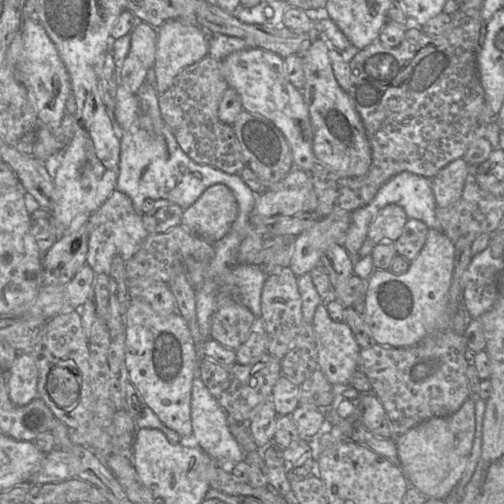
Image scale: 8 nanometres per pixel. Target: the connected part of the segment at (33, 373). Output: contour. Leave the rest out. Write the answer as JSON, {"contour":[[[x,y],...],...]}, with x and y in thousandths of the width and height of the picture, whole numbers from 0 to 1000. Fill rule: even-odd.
{"contour":[[[38,698],[14,748],[16,784],[28,804],[50,806],[75,790],[75,746],[62,698]]]}

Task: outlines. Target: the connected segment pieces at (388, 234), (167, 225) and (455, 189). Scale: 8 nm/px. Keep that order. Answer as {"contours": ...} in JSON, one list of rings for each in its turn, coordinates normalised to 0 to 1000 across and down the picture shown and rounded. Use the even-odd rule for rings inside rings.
{"contours":[[[[770,405],[754,415],[734,444],[730,472],[744,484],[784,480],[810,438],[804,417],[788,405]]],[[[310,397],[302,417],[282,425],[284,446],[296,464],[323,462],[359,446],[365,417],[333,397]]],[[[919,313],[887,325],[857,355],[857,373],[869,411],[889,411],[917,389],[931,325]]]]}

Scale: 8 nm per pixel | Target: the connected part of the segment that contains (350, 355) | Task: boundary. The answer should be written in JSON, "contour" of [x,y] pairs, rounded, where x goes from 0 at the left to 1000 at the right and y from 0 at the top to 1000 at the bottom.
{"contour":[[[643,601],[629,609],[619,645],[631,732],[659,764],[690,764],[702,738],[712,732],[716,692],[696,651],[683,637],[661,637]]]}

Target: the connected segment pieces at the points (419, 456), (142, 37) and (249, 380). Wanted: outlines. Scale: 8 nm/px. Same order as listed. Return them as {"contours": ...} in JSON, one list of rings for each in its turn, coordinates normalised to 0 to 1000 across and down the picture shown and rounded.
{"contours":[[[[931,790],[899,821],[833,837],[784,875],[794,927],[812,966],[823,966],[847,990],[883,992],[899,978],[927,925],[942,847],[942,800]]],[[[270,42],[258,67],[258,97],[238,135],[236,167],[270,187],[288,163],[294,139],[306,133],[312,58]]],[[[532,696],[490,724],[472,718],[438,724],[403,706],[397,714],[397,746],[403,760],[450,823],[472,837],[494,837],[506,823],[506,810],[540,790],[542,770],[558,744],[558,714]]]]}

